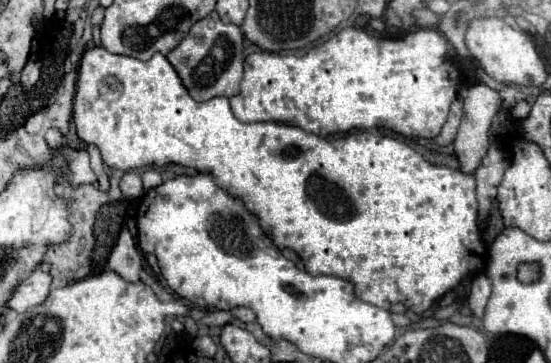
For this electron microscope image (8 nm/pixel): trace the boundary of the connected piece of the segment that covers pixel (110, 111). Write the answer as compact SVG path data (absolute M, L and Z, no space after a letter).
M100 46L88 48L80 60L80 70L78 70L76 98L74 98L74 122L76 122L78 136L86 144L96 144L102 152L104 164L108 164L110 168L118 168L118 170L126 172L126 170L144 168L144 166L180 164L186 168L194 168L198 172L212 174L216 184L220 184L220 188L224 188L224 192L228 192L230 196L240 196L240 200L244 200L244 206L248 208L248 212L252 212L260 220L260 228L264 228L264 234L276 246L282 244L282 246L278 246L280 250L292 248L304 260L304 266L310 274L314 274L314 276L330 274L330 276L340 276L344 280L350 280L356 286L356 294L360 300L380 306L384 310L388 310L396 302L402 302L402 304L406 304L406 308L410 312L422 314L446 292L454 290L464 280L476 278L478 274L482 274L482 268L486 268L486 248L484 248L484 242L482 242L480 230L478 230L478 202L476 202L476 184L474 184L472 174L432 164L432 162L424 160L422 154L418 154L413 145L411 146L406 141L375 132L352 131L330 142L328 138L320 138L316 134L306 134L298 126L288 126L288 124L278 124L278 122L250 122L250 124L240 122L232 114L228 98L224 98L224 96L218 96L218 98L212 98L206 102L192 100L192 96L188 96L188 90L184 88L180 76L176 74L176 70L172 68L172 64L168 62L168 58L164 54L154 54L148 62L142 62L132 56L110 54L108 50L100 48Z

